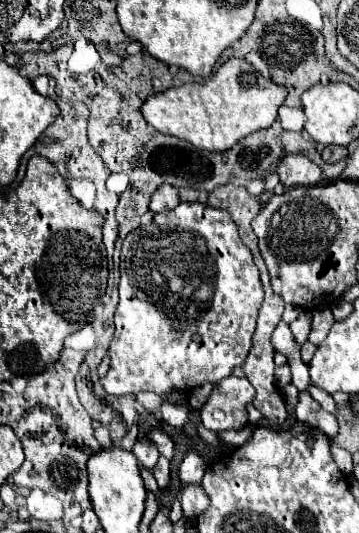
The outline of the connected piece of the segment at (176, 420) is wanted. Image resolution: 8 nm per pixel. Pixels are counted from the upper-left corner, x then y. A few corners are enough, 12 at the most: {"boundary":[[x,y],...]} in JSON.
{"boundary":[[164,403],[161,418],[181,429],[193,408]]}

